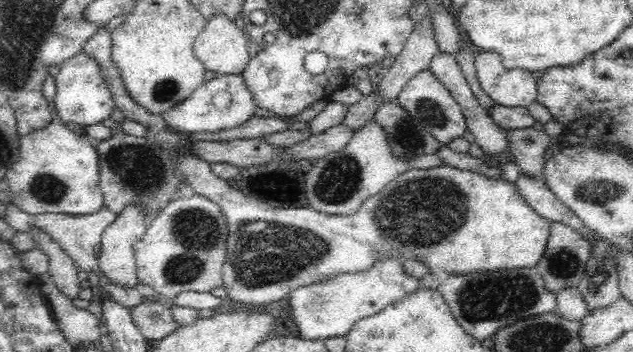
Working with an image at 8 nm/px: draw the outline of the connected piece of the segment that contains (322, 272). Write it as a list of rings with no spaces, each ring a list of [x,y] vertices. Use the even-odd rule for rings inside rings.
[[[100,26],[84,45],[83,51],[87,56],[97,58],[103,78],[112,91],[114,107],[122,112],[126,119],[147,126],[150,129],[151,139],[168,151],[172,158],[178,160],[180,170],[186,178],[185,184],[194,188],[194,192],[218,204],[223,210],[229,235],[222,278],[227,292],[226,297],[234,302],[250,304],[250,306],[268,304],[268,302],[284,298],[286,294],[302,285],[324,283],[324,280],[335,279],[342,273],[367,271],[372,264],[386,259],[398,259],[400,262],[415,260],[425,264],[429,272],[436,272],[440,276],[534,268],[540,262],[541,256],[544,256],[545,249],[548,248],[551,223],[528,204],[517,190],[515,183],[491,179],[482,174],[452,168],[449,165],[428,170],[412,169],[401,173],[385,185],[379,193],[365,200],[364,204],[361,204],[351,215],[326,215],[310,208],[282,210],[282,208],[272,208],[260,200],[252,200],[238,189],[229,187],[226,181],[217,178],[211,172],[211,166],[204,163],[204,160],[188,156],[184,149],[180,151],[180,147],[188,144],[188,138],[166,132],[167,123],[162,116],[151,114],[135,104],[134,100],[130,100],[122,87],[120,73],[110,59],[110,48],[112,48],[111,31],[107,26]],[[402,222],[406,224],[406,232],[400,230]]]

